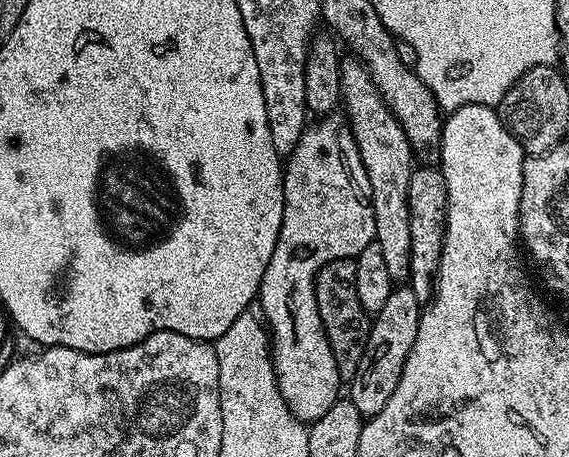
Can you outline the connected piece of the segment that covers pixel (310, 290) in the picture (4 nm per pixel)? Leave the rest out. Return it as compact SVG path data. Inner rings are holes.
M340 114L326 115L306 126L305 132L299 137L299 145L295 145L293 152L284 160L283 193L285 200L281 232L275 253L271 253L271 261L267 261L267 273L263 273L259 292L260 314L271 336L278 391L294 417L312 425L319 417L323 417L323 413L327 413L327 409L331 409L331 405L335 405L343 391L339 369L335 369L335 357L331 353L331 345L327 341L315 301L317 274L323 265L331 261L352 260L358 256L369 243L374 242L375 233L375 213L371 205L367 169L363 169L363 161L349 124Z

